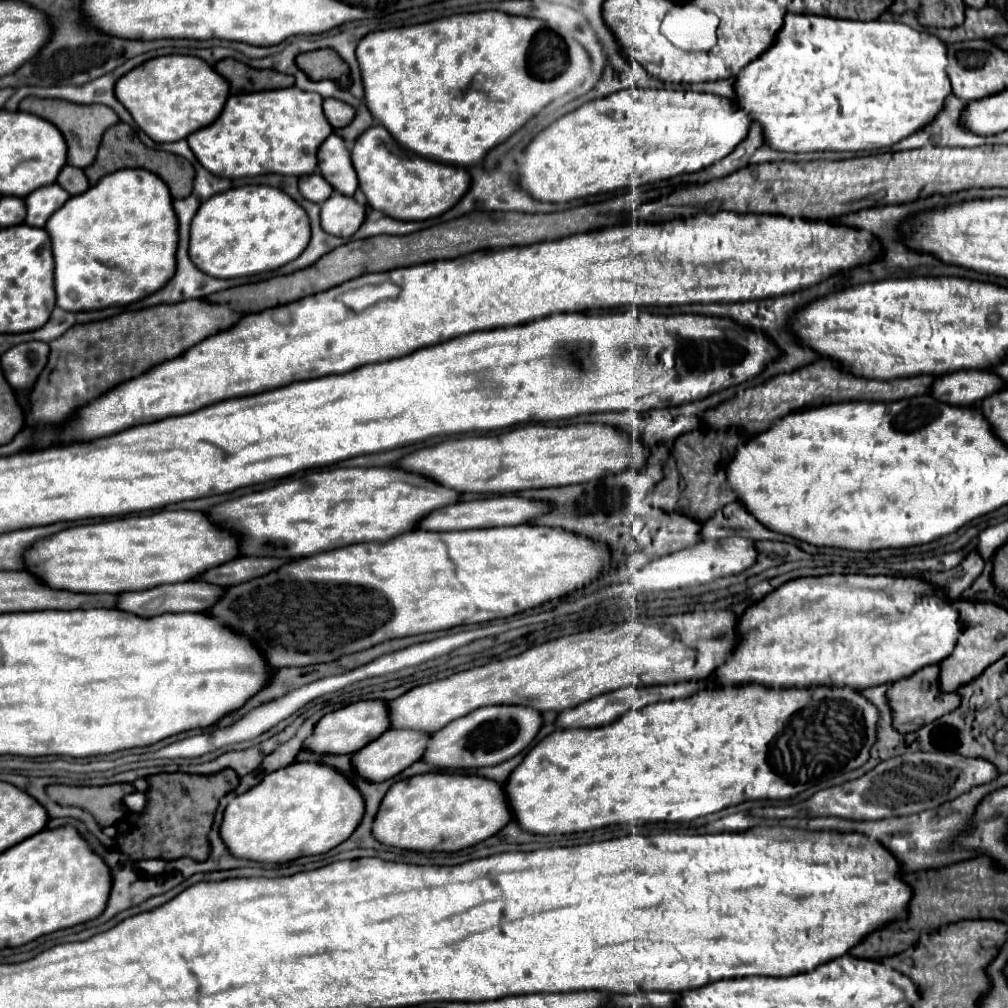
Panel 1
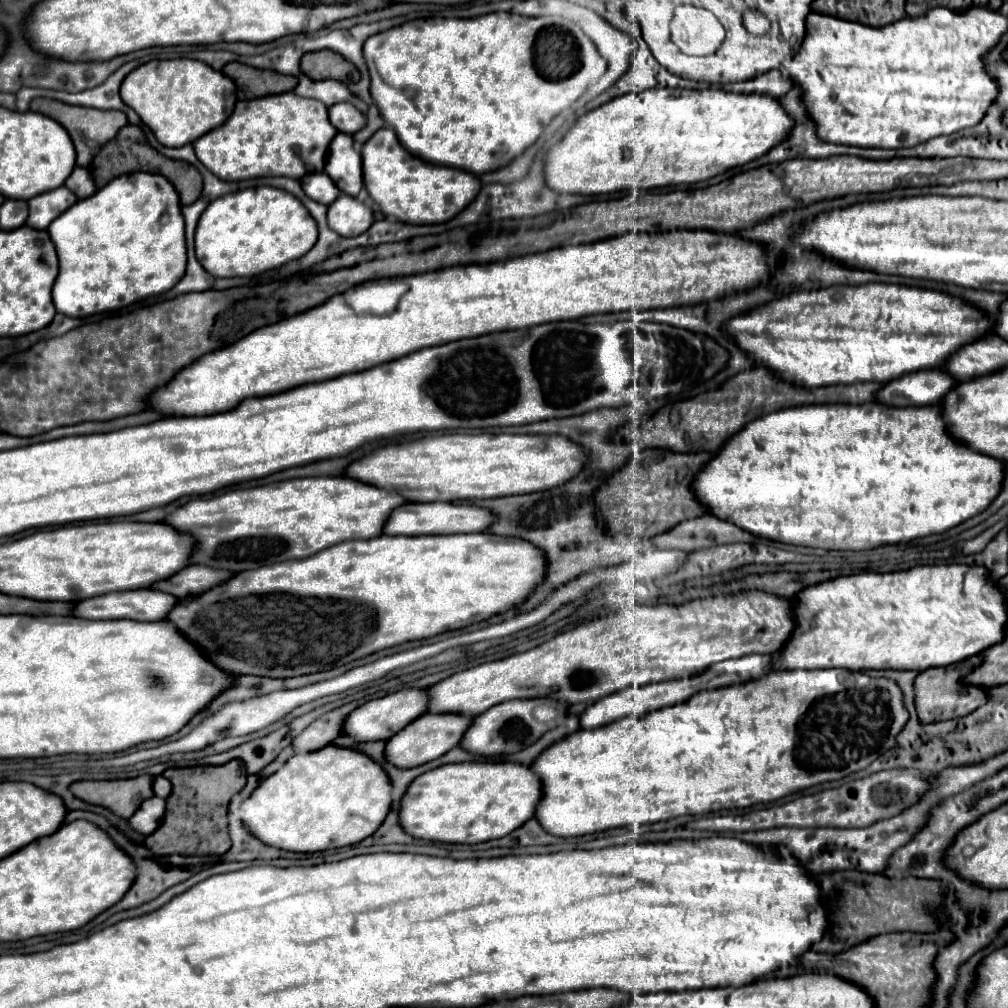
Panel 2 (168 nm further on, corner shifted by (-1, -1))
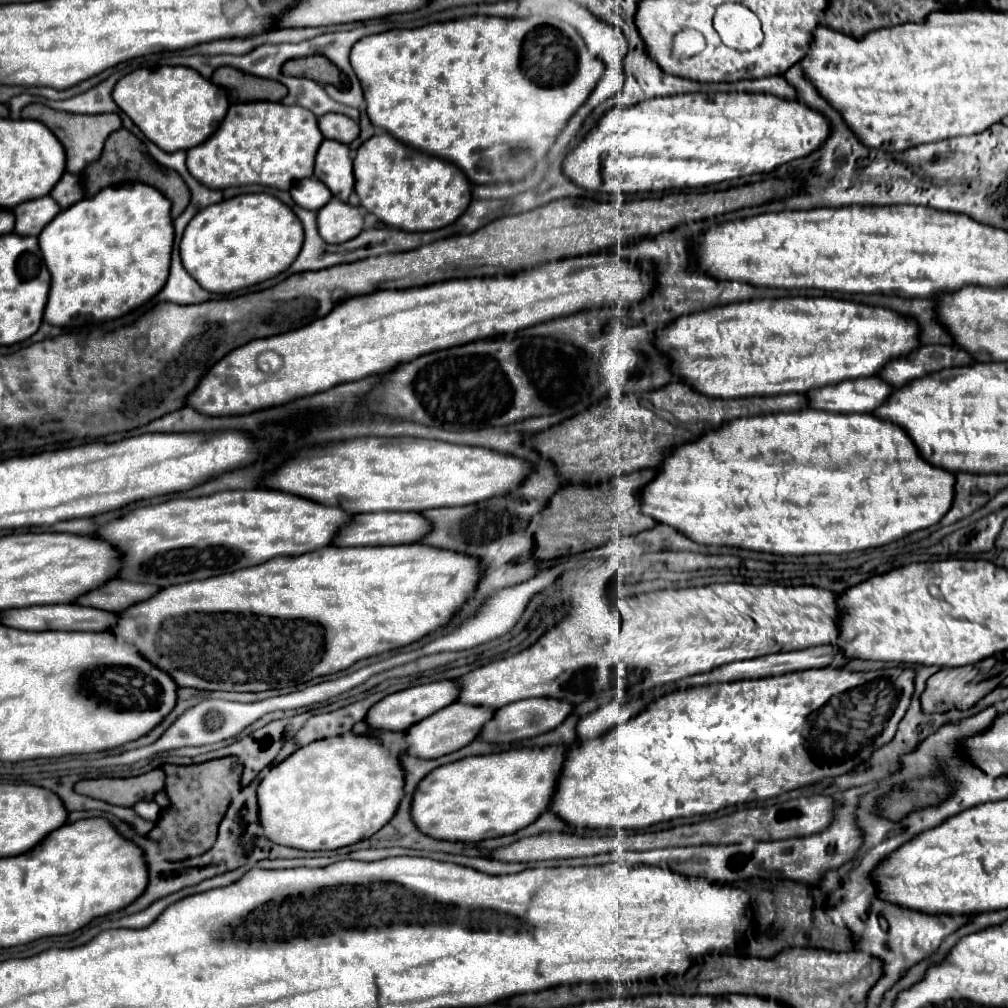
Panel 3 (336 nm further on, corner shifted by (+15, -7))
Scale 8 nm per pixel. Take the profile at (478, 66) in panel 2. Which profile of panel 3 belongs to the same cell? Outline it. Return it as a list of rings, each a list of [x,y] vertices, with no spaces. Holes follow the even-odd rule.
[[[470,16],[470,18],[450,20],[450,22],[426,24],[422,28],[414,28],[414,30],[388,30],[382,34],[366,36],[360,42],[356,42],[356,46],[352,46],[350,62],[352,62],[352,68],[358,76],[358,80],[360,80],[360,86],[364,90],[370,122],[376,126],[382,126],[384,130],[388,130],[392,136],[396,136],[400,142],[404,142],[410,148],[416,148],[416,150],[422,150],[430,156],[452,162],[468,176],[468,180],[472,184],[494,184],[494,182],[522,180],[544,158],[544,154],[550,150],[556,136],[564,128],[566,120],[582,106],[582,102],[588,98],[588,94],[592,92],[592,88],[596,86],[596,82],[604,74],[602,60],[590,56],[580,34],[570,24],[560,22],[558,18],[550,18],[550,16],[532,16],[532,18],[524,18],[524,20]]]

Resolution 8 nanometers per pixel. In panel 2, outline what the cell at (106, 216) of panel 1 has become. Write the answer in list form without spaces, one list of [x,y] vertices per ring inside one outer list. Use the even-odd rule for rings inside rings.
[[[134,172],[108,182],[100,192],[88,200],[78,200],[64,216],[58,216],[48,234],[60,258],[60,274],[56,278],[52,298],[58,312],[74,318],[92,314],[114,312],[140,302],[148,296],[168,292],[186,268],[186,242],[184,242],[184,216],[176,188],[160,174]]]

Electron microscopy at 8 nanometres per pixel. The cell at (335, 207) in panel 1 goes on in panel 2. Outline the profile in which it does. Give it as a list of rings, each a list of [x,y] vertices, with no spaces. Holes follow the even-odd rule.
[[[340,194],[338,200],[328,206],[328,226],[340,236],[360,236],[372,222],[372,210],[348,194]]]

